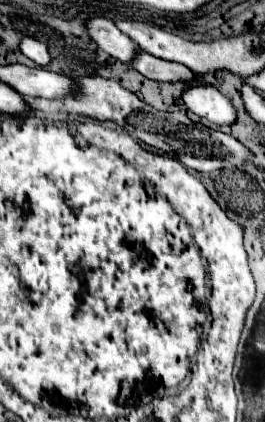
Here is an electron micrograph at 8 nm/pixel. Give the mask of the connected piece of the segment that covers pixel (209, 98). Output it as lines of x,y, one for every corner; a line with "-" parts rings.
186,83
182,101
192,113
206,117
216,125
232,123
236,119
232,103
216,87
204,83

